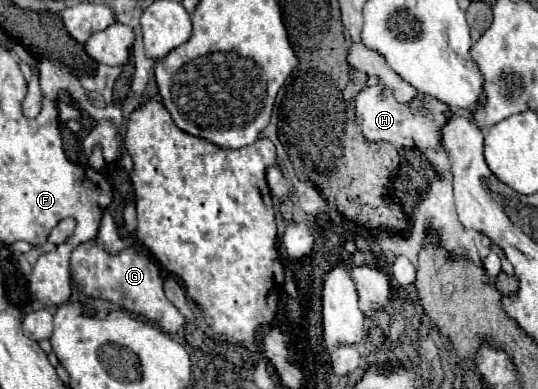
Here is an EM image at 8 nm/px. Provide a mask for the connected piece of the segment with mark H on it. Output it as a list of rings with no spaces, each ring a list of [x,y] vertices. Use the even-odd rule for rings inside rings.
[[[381,85],[365,87],[355,97],[355,115],[361,119],[359,127],[369,141],[385,141],[397,145],[397,147],[423,147],[423,149],[437,149],[441,139],[441,127],[447,119],[449,107],[437,99],[431,99],[429,95],[423,95],[421,111],[411,113],[409,105],[403,105],[395,101],[389,89]]]

